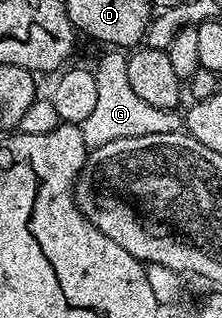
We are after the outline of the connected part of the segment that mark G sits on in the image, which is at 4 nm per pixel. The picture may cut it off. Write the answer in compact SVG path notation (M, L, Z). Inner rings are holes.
M111 49L106 53L108 55L101 56L99 64L93 67L97 77L97 105L81 125L88 149L109 145L109 141L118 139L136 139L149 133L173 133L180 130L181 115L178 110L157 109L133 93L133 85L129 85L127 55L119 49Z

